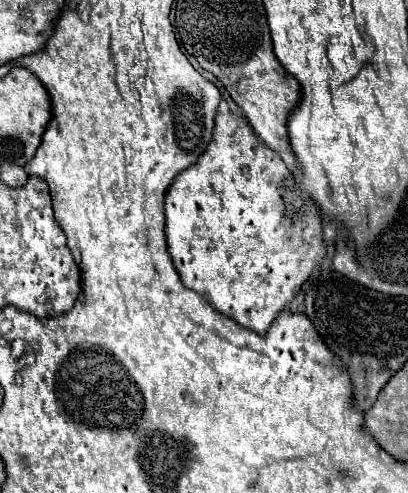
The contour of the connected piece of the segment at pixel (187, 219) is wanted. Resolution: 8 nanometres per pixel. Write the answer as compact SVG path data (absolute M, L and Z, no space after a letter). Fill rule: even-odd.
M216 113L214 135L200 159L184 169L166 193L166 239L174 267L182 283L204 295L220 313L232 317L242 327L264 335L274 317L288 309L300 285L308 279L326 253L322 239L320 211L310 199L304 199L296 217L290 219L284 207L284 181L292 181L290 169L280 155L266 147L244 117L234 113Z

